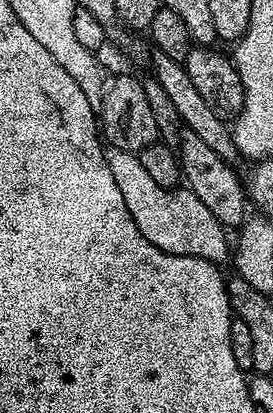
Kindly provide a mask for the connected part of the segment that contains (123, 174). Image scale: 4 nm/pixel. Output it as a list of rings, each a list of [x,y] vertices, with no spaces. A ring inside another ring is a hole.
[[[113,146],[105,153],[108,168],[120,189],[125,208],[148,242],[165,253],[177,256],[202,257],[217,264],[229,259],[232,250],[226,238],[228,234],[225,225],[189,188],[182,186],[173,189],[157,185],[149,173],[145,172],[137,153]]]

